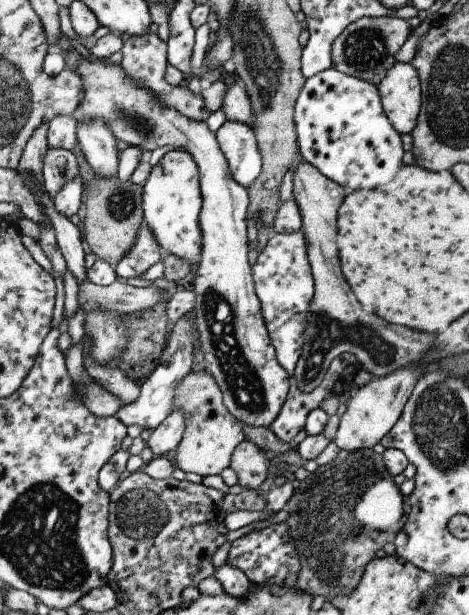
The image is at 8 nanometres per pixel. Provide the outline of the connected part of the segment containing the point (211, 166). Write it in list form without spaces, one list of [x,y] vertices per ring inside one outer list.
[[[79,54],[80,60],[77,63],[77,66],[72,69],[81,80],[82,83],[82,98],[79,100],[77,107],[74,109],[73,119],[77,124],[89,124],[92,119],[99,120],[106,124],[106,127],[110,129],[110,133],[113,134],[113,137],[116,139],[117,143],[120,143],[123,146],[127,147],[135,147],[139,151],[141,151],[144,156],[147,156],[153,149],[157,149],[157,147],[183,147],[183,149],[191,155],[193,161],[195,162],[196,168],[198,169],[198,184],[200,187],[201,194],[201,205],[198,215],[198,224],[200,229],[200,240],[201,247],[198,255],[198,260],[196,261],[196,265],[192,268],[194,269],[195,278],[193,279],[193,285],[191,287],[192,291],[195,293],[195,305],[193,308],[194,311],[194,322],[196,323],[196,331],[198,332],[198,337],[200,339],[200,349],[202,350],[202,356],[205,360],[205,369],[209,372],[213,379],[216,381],[217,387],[220,389],[222,395],[222,404],[225,406],[225,409],[241,424],[245,424],[254,428],[264,427],[268,428],[270,423],[277,417],[283,402],[285,401],[288,385],[289,385],[289,377],[285,370],[277,363],[275,359],[274,349],[271,345],[268,331],[266,330],[263,316],[261,315],[260,303],[257,299],[257,296],[254,292],[254,281],[252,280],[251,269],[249,268],[249,263],[247,262],[247,232],[245,229],[247,227],[246,224],[246,213],[247,213],[247,204],[248,204],[248,191],[242,186],[239,185],[229,172],[227,168],[227,162],[225,162],[225,158],[223,158],[223,154],[219,150],[219,146],[217,145],[217,140],[215,140],[214,132],[209,131],[207,128],[207,124],[205,124],[205,120],[203,121],[195,121],[193,119],[189,119],[179,113],[175,108],[168,108],[163,104],[160,104],[158,97],[145,86],[142,86],[135,78],[131,76],[126,76],[124,69],[119,64],[108,64],[106,65],[103,61],[105,58],[93,58],[91,55],[88,57],[82,58]]]

